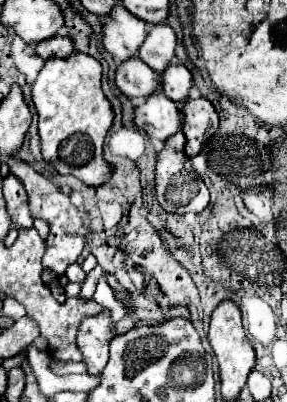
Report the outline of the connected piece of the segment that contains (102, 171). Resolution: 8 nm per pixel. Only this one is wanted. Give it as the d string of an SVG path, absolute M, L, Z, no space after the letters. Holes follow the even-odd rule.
M73 54L65 60L49 58L33 84L31 98L39 114L43 158L53 164L59 174L69 172L87 186L105 184L111 176L111 168L103 160L103 142L113 124L113 110L101 90L101 64L87 54ZM71 138L73 150L85 150L83 164L71 164L71 158L59 156L59 146Z

